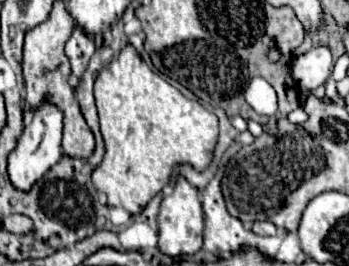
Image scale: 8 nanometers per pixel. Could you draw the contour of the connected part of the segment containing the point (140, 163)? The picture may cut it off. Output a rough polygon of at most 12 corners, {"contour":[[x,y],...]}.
{"contour":[[132,44],[94,98],[92,184],[138,214],[178,162],[210,164],[218,116]]}

